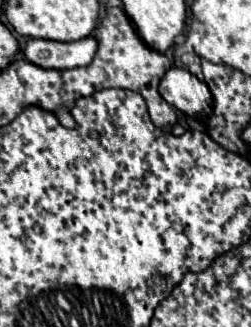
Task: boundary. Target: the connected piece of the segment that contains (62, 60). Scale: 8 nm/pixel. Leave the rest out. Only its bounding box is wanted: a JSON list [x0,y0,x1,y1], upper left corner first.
[23,36,97,68]

